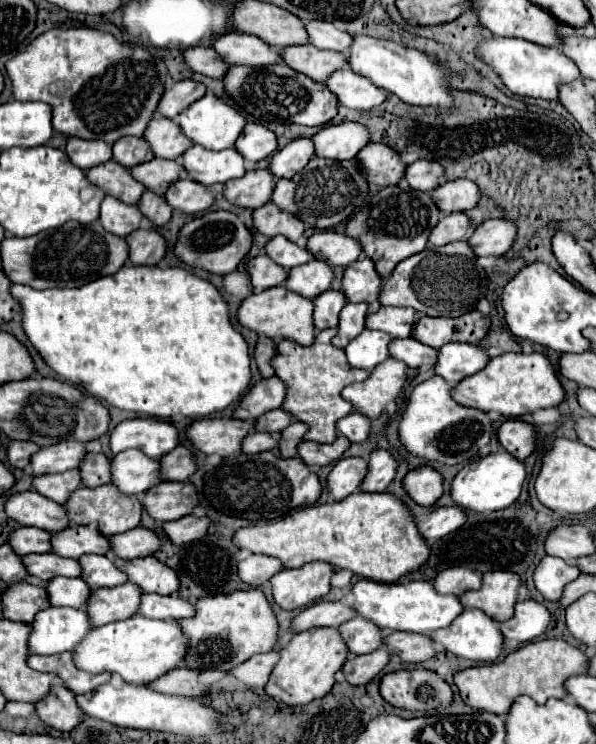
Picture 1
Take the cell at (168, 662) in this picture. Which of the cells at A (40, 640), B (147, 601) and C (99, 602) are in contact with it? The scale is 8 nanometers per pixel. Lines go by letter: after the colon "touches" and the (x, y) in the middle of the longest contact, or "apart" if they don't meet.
A: touches (85, 638)
B: touches (158, 618)
C: touches (115, 621)

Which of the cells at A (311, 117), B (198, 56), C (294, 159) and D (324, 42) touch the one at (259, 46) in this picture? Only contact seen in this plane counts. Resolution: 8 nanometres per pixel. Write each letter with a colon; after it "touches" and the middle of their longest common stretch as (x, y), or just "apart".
A: touches (255, 67)
B: touches (220, 55)
C: apart
D: apart

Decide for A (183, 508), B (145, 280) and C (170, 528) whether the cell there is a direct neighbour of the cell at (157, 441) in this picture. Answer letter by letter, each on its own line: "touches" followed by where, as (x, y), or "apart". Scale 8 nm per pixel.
A: apart
B: touches (152, 417)
C: apart

